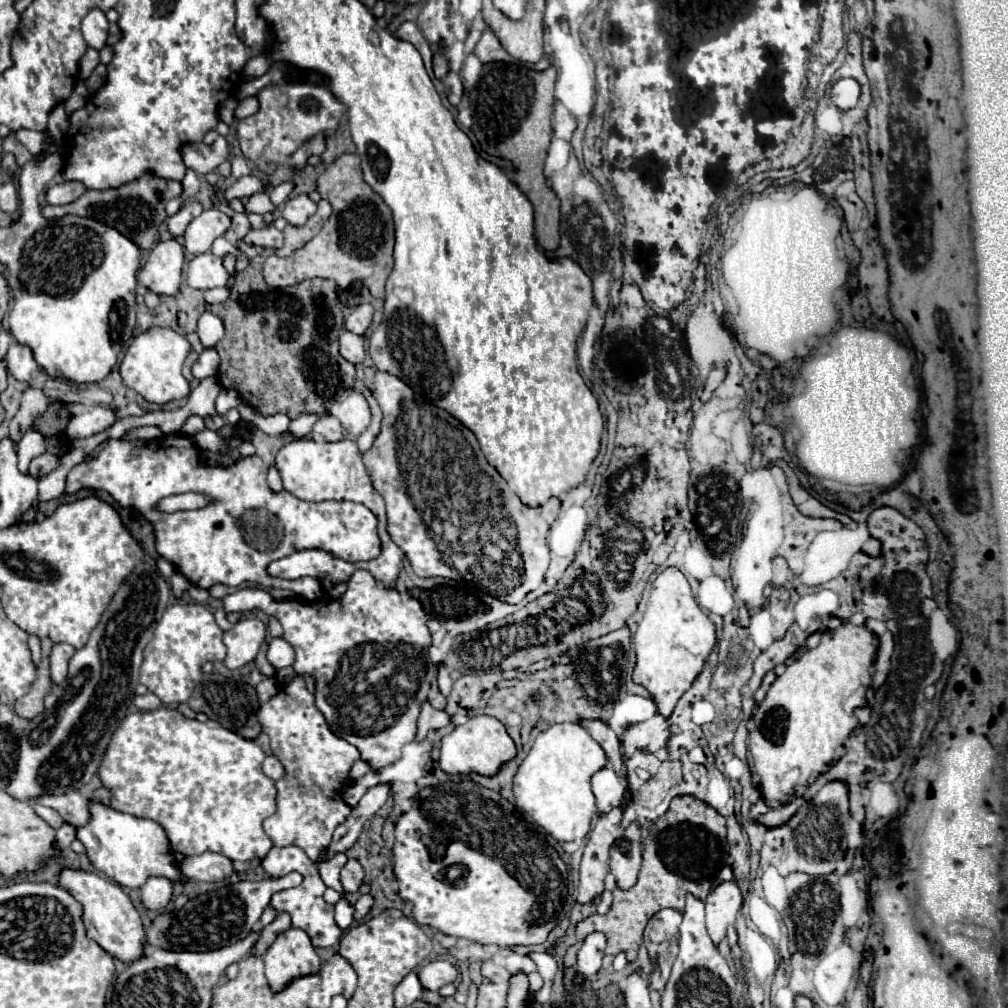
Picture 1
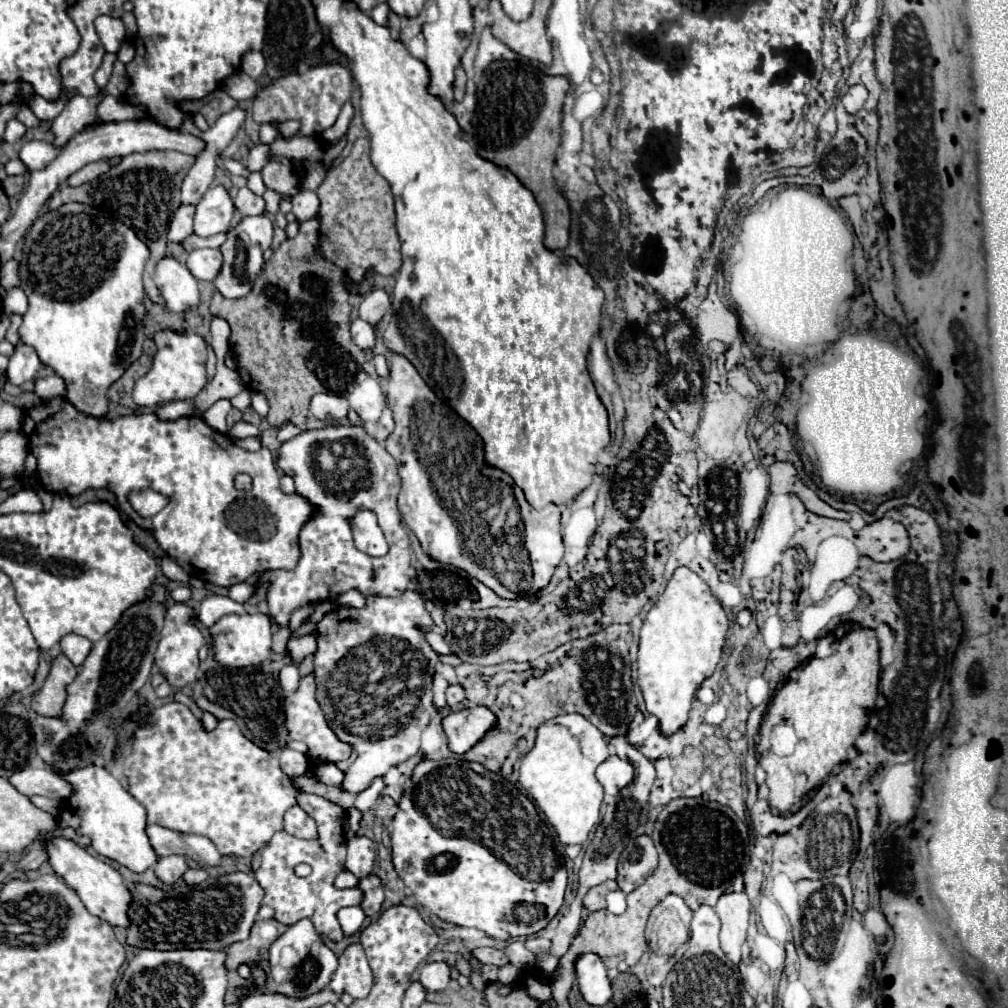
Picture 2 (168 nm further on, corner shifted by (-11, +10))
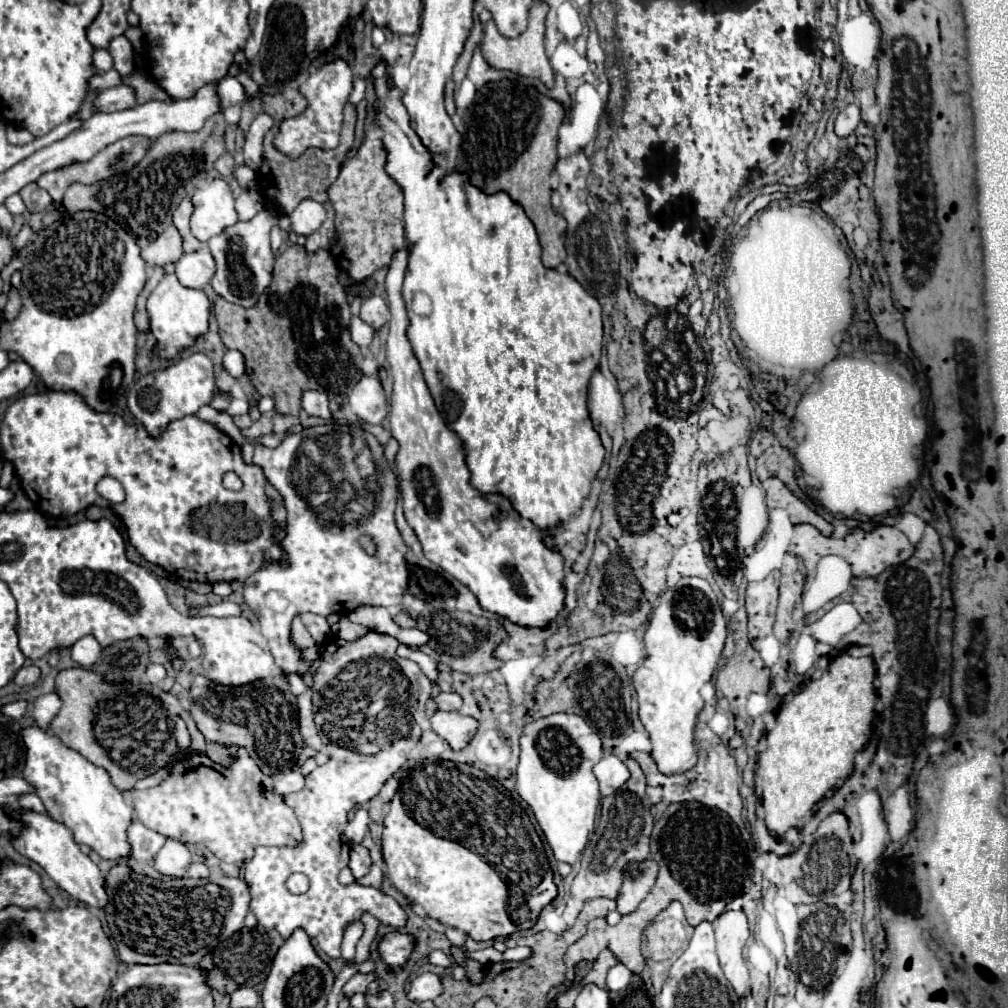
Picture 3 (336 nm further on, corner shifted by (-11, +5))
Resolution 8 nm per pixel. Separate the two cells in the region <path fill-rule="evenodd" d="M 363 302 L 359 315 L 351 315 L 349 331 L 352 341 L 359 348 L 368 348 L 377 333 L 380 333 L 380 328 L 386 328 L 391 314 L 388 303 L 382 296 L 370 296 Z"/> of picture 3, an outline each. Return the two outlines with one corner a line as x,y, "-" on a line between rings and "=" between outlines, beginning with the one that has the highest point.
370,296
363,302
359,312
360,318
372,326
376,333
380,333
380,328
383,326
384,330
391,318
388,303
382,296
=
351,315
349,331
352,341
358,344
359,348
368,348
370,342
373,342
377,336
374,328
364,322
360,315

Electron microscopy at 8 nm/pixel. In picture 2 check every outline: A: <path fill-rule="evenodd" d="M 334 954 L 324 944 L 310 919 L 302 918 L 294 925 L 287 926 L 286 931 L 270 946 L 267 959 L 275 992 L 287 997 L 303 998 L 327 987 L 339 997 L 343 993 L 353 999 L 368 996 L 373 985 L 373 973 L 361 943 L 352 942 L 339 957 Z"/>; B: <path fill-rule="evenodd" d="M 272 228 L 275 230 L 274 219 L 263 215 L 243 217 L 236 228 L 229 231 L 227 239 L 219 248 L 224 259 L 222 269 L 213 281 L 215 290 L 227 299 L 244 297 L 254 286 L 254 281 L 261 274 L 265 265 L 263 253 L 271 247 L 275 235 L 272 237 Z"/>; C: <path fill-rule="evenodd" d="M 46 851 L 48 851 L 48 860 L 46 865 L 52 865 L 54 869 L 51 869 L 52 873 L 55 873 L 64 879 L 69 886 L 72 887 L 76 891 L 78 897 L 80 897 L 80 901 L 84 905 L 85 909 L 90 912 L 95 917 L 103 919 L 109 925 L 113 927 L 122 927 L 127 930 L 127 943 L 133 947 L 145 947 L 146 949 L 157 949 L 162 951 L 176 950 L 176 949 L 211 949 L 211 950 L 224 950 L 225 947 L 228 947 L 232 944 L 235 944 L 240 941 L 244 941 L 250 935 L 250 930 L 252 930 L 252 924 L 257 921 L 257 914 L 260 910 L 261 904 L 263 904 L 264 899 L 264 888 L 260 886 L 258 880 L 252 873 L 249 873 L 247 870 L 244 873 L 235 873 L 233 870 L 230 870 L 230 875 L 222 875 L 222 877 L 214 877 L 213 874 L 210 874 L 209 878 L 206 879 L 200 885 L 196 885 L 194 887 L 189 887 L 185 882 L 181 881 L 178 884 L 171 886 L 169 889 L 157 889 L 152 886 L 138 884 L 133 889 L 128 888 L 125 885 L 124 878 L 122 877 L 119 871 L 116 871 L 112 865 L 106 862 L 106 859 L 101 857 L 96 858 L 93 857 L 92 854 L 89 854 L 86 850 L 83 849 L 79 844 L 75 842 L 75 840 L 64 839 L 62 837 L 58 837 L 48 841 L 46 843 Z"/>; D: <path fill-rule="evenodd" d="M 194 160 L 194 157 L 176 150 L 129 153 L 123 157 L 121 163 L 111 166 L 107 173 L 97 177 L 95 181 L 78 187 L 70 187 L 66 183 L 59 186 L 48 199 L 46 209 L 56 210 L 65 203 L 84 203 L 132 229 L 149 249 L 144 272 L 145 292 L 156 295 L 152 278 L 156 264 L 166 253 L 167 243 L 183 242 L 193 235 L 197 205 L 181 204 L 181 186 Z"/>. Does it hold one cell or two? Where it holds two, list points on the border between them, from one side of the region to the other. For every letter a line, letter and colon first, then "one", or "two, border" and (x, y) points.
A: two, border (337, 957), (337, 966), (326, 986)
B: one
C: two, border (132, 889), (132, 900), (128, 909), (131, 922), (127, 929)
D: two, border (180, 203), (179, 207), (172, 214), (168, 225), (166, 233), (168, 241)

